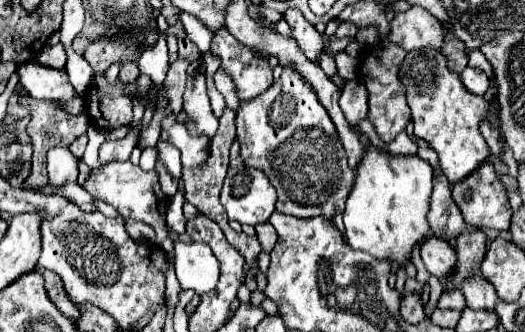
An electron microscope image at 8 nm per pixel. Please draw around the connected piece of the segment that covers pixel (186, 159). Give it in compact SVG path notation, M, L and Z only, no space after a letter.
M166 116L162 120L162 130L170 134L170 144L174 144L182 152L182 166L184 168L194 168L204 164L208 160L208 138L192 138L188 130L184 130L184 124L178 122L178 118Z

